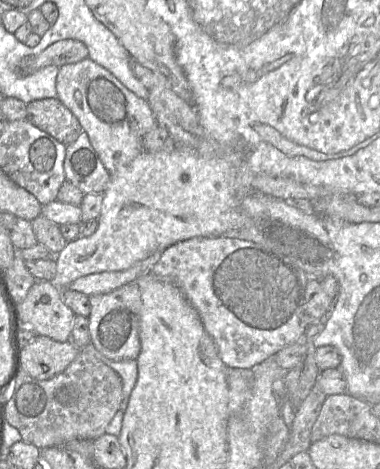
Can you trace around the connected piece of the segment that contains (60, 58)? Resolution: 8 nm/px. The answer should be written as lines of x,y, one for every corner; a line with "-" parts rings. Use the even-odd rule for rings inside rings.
72,39
58,41
37,56
28,58
26,72
33,72
46,66
61,67
86,58
89,58
89,51
82,42

